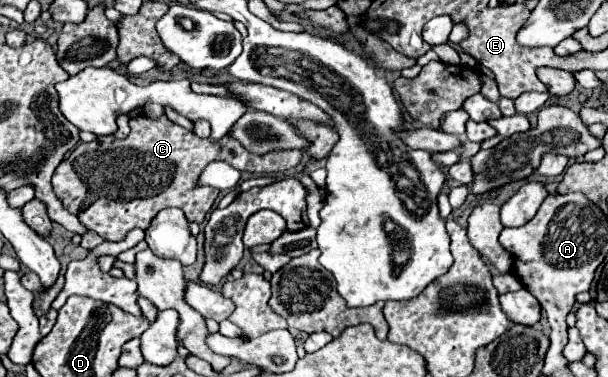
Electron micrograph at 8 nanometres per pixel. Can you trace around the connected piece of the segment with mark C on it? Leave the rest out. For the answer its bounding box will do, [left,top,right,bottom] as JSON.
[52,115,302,241]

